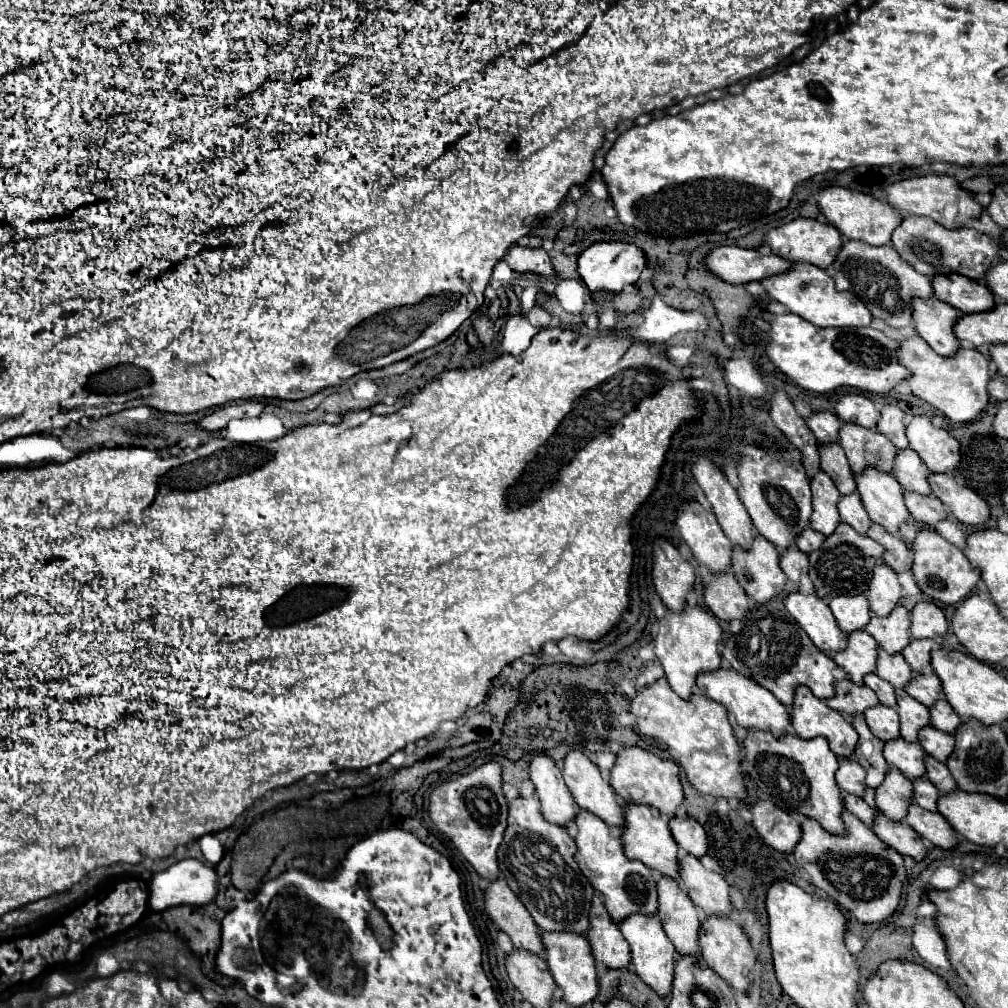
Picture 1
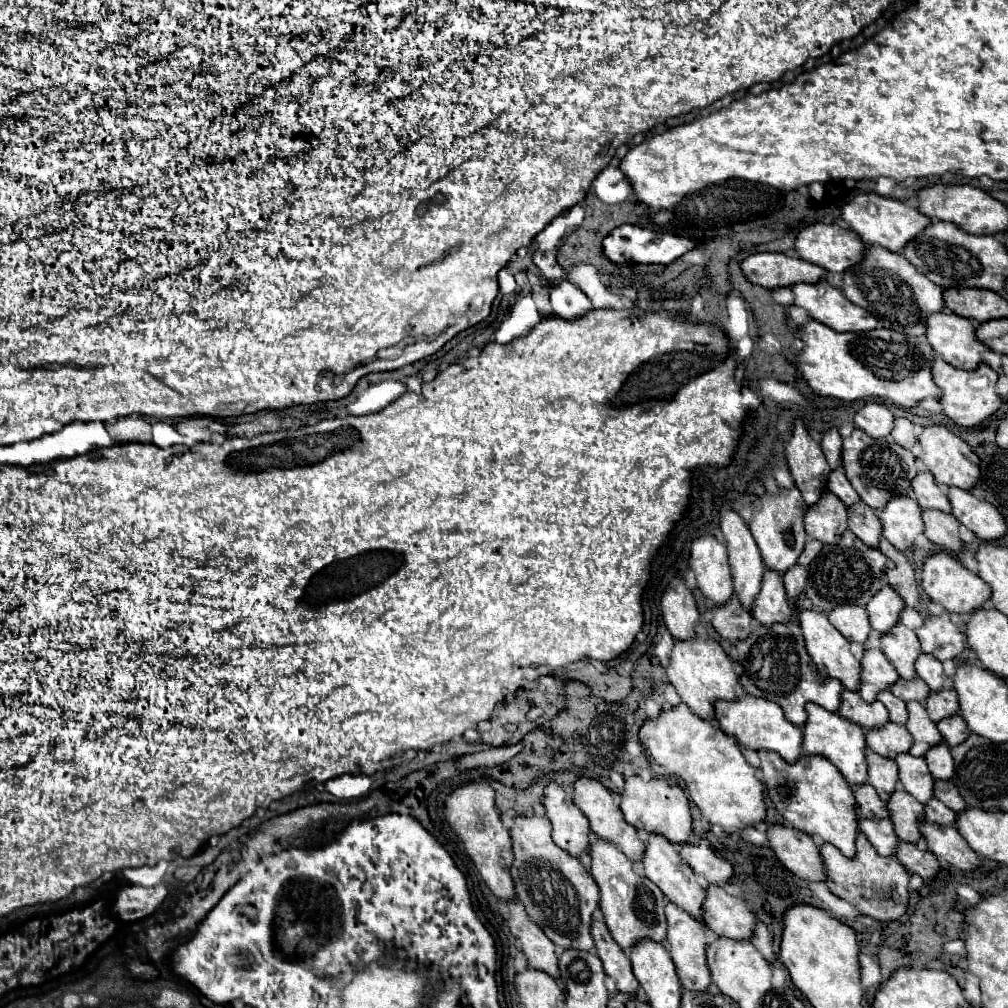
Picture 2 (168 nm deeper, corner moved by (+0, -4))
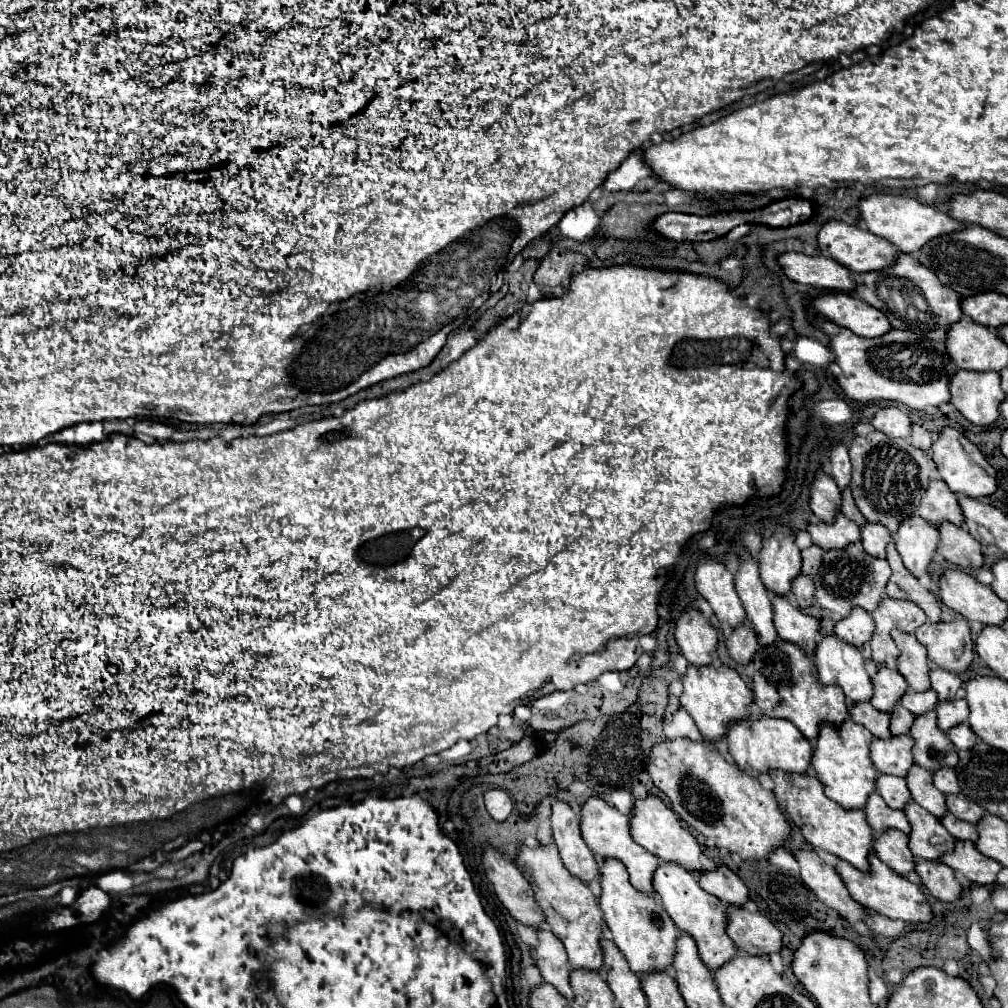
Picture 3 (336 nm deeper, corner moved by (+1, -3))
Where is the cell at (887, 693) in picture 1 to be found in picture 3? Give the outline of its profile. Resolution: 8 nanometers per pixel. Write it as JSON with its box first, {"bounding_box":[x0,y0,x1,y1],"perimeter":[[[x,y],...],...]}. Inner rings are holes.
{"bounding_box":[891,703,915,735],"perimeter":[[[897,703],[895,709],[891,711],[891,733],[893,735],[907,733],[913,719],[915,719],[915,715],[913,713],[907,713],[907,709],[903,709],[903,705]]]}

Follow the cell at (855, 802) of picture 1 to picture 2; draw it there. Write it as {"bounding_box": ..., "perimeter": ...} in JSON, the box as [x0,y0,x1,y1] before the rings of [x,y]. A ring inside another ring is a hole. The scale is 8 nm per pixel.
{"bounding_box":[860,818,898,856],"perimeter":[[[862,818],[860,820],[860,830],[862,834],[866,834],[868,842],[876,848],[876,852],[880,856],[894,856],[896,854],[896,846],[898,846],[898,836],[894,832],[892,820],[868,820]]]}

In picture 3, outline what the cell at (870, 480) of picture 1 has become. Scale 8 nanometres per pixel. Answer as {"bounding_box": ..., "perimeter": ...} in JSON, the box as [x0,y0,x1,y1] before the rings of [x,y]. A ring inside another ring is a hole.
{"bounding_box":[893,515,939,577],"perimeter":[[[919,515],[905,517],[897,531],[893,533],[893,541],[897,545],[897,551],[905,563],[905,567],[915,575],[921,577],[935,555],[939,531],[933,523]]]}

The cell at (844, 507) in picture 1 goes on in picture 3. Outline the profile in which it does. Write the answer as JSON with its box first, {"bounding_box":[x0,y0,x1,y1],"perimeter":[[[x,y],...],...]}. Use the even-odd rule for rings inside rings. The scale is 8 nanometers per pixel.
{"bounding_box":[861,521,891,559],"perimeter":[[[867,521],[861,527],[861,541],[863,541],[863,547],[869,555],[885,559],[885,545],[891,541],[891,533],[881,523]]]}

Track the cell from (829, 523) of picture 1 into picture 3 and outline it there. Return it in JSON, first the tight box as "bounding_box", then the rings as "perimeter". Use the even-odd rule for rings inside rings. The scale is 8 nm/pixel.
{"bounding_box":[807,513,859,549],"perimeter":[[[843,513],[835,515],[833,523],[807,523],[807,533],[821,549],[841,549],[851,541],[859,541],[859,525]]]}

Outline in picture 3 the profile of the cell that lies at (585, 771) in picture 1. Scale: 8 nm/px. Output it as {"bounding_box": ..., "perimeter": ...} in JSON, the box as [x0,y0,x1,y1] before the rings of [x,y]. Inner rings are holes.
{"bounding_box":[581,797,659,895],"perimeter":[[[589,797],[581,805],[581,833],[583,833],[583,839],[589,845],[589,849],[593,849],[593,853],[597,853],[603,859],[615,857],[615,859],[623,861],[623,865],[627,867],[627,871],[631,875],[631,883],[635,885],[635,889],[653,895],[651,877],[659,865],[659,859],[633,841],[633,837],[629,833],[629,817],[621,815],[613,805],[609,805],[601,797]]]}

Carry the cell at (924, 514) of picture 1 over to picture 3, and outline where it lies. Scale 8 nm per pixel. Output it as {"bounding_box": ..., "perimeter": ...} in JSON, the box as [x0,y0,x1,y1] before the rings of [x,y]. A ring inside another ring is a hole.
{"bounding_box":[937,521,983,569],"perimeter":[[[945,521],[939,525],[939,547],[937,553],[943,555],[951,565],[961,569],[981,567],[983,551],[981,545],[961,527]]]}

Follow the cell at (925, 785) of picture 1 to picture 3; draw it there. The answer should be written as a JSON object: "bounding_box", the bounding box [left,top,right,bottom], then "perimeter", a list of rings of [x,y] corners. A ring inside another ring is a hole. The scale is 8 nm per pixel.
{"bounding_box":[941,813,977,841],"perimeter":[[[945,813],[941,819],[941,825],[957,839],[969,839],[969,841],[977,841],[977,833],[975,833],[975,825],[961,821],[957,817],[953,817],[951,813]]]}

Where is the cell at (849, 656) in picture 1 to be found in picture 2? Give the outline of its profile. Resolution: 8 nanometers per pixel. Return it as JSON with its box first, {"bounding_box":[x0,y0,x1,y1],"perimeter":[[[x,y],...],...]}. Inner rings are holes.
{"bounding_box":[860,650,900,702],"perimeter":[[[868,650],[862,658],[862,682],[860,696],[866,702],[874,702],[880,690],[888,690],[892,682],[896,682],[900,674],[892,666],[892,662],[880,650]]]}

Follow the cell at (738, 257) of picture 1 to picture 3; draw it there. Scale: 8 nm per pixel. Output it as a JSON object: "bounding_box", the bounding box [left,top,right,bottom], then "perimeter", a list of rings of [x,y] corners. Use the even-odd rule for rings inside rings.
{"bounding_box":[777,253,853,291],"perimeter":[[[783,253],[777,257],[777,263],[779,267],[785,271],[785,275],[795,281],[795,283],[801,283],[801,285],[811,285],[811,287],[819,287],[823,291],[849,291],[853,289],[853,279],[851,279],[851,273],[839,265],[837,261],[825,257],[825,255],[803,255],[803,253]]]}

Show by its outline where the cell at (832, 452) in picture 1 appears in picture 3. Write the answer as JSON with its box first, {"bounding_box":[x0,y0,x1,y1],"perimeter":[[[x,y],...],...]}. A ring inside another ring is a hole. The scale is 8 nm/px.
{"bounding_box":[841,487,865,525],"perimeter":[[[849,487],[841,491],[841,513],[845,517],[849,517],[851,521],[855,521],[857,525],[863,525],[863,521],[865,521],[865,517],[861,515],[861,511],[857,509],[857,505],[853,501],[853,495],[851,495],[851,489]]]}

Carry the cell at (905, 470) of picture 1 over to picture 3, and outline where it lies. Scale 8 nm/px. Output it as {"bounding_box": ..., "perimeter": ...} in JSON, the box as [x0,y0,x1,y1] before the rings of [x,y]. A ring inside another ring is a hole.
{"bounding_box":[917,479,963,525],"perimeter":[[[941,479],[929,483],[917,513],[933,525],[941,525],[943,521],[951,521],[955,525],[963,523],[963,513],[959,509],[957,495]]]}

